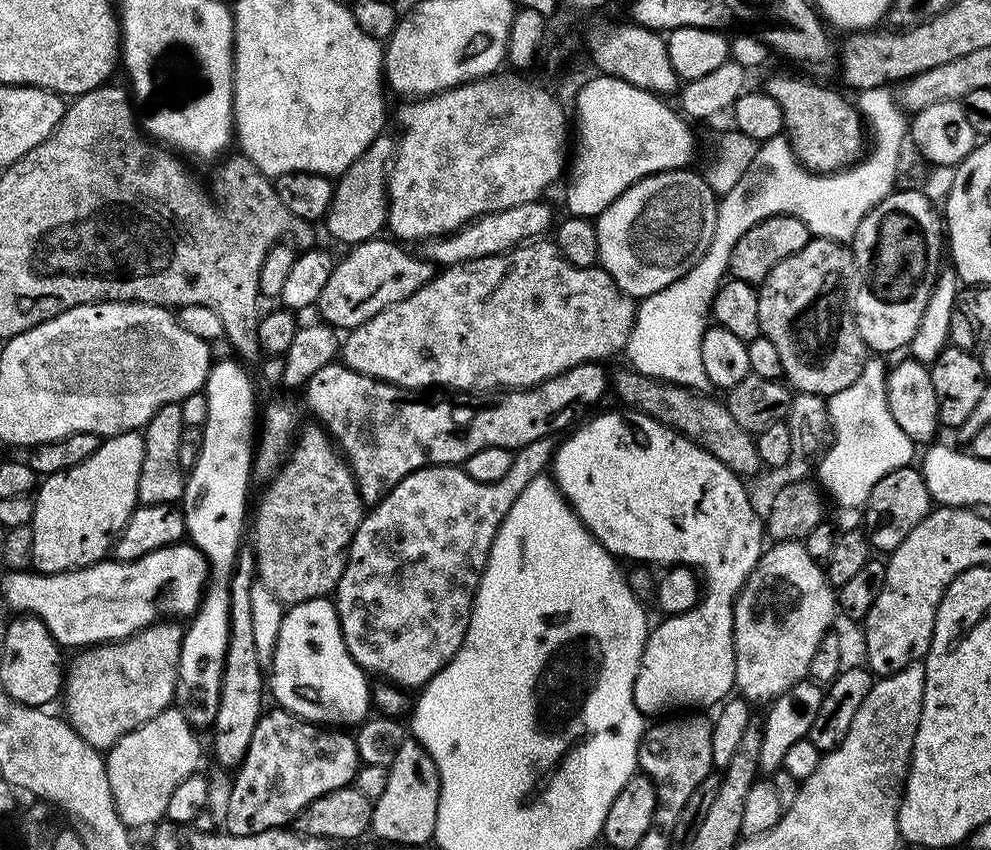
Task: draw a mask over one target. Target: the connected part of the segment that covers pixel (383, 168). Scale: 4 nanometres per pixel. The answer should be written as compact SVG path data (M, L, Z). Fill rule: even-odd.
M382 134L350 166L346 171L341 172L335 181L332 190L332 201L328 207L328 212L322 221L323 227L328 227L328 232L343 246L355 246L367 240L377 239L385 231L388 223L388 170L392 162L392 157L396 150L396 140Z

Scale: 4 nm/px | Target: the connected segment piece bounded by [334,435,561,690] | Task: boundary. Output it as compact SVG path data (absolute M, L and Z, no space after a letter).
M559 435L547 436L546 438L538 438L538 442L530 442L525 448L515 449L512 465L506 470L506 474L502 478L498 478L498 482L493 484L478 482L474 478L470 478L470 474L460 466L419 468L414 474L402 478L402 482L398 482L398 486L394 486L394 490L390 490L390 494L383 496L380 503L365 515L348 547L348 560L344 563L342 578L338 582L334 593L336 613L340 619L340 629L344 635L344 641L350 650L350 654L355 658L356 663L364 669L365 673L373 674L372 672L377 672L380 678L383 678L389 684L396 685L398 688L405 690L416 688L415 690L420 690L432 681L434 674L438 674L452 661L454 654L458 654L458 650L464 644L466 630L470 626L472 603L476 600L476 591L480 585L482 574L486 570L486 562L494 538L498 534L506 514L510 514L510 506L514 506L514 502L518 502L518 494L522 494L522 490L526 490L526 486L530 486L532 479L541 475L551 465L552 458L556 455L556 450L560 446L560 441L561 437Z

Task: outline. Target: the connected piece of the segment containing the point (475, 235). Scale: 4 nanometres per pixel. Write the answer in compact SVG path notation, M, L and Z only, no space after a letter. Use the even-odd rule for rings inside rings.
M543 199L531 200L522 206L514 206L497 212L487 212L485 216L478 216L463 228L456 232L450 232L447 236L438 236L435 240L427 241L423 245L422 252L433 265L447 266L450 264L464 264L467 260L474 258L486 258L497 256L503 252L509 252L525 242L535 241L545 235L544 231L551 229L554 224L552 220L552 208L544 204Z

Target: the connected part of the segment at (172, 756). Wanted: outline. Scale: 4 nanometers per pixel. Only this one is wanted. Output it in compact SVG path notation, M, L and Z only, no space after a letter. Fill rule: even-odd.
M173 706L130 730L118 738L113 748L107 749L104 765L110 778L110 794L114 794L118 818L122 818L129 830L147 829L165 819L166 806L170 806L175 788L201 767L200 740L196 732L179 707Z

